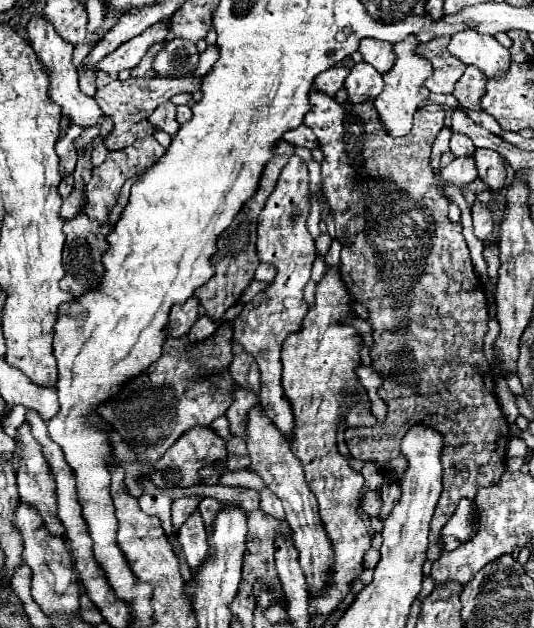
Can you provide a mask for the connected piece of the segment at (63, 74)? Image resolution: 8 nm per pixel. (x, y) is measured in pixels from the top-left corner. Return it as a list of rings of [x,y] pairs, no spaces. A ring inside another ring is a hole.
[[[33,16],[29,26],[29,40],[33,44],[33,50],[39,58],[39,62],[45,66],[45,74],[49,76],[49,96],[53,98],[55,104],[61,106],[61,116],[67,116],[71,124],[83,126],[83,128],[91,128],[95,124],[101,122],[101,108],[95,102],[95,98],[85,96],[79,90],[79,82],[77,82],[77,70],[71,62],[71,54],[73,54],[73,46],[69,42],[63,42],[63,38],[59,38],[59,34],[55,34],[55,28],[43,18],[43,16]]]

